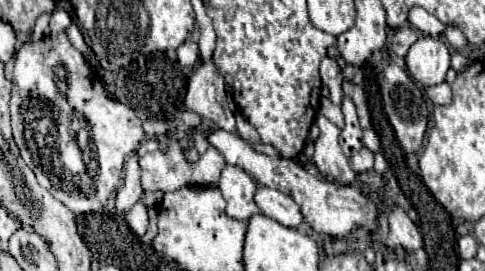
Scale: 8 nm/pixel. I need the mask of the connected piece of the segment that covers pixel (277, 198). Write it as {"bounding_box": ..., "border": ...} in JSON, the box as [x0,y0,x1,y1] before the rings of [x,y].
{"bounding_box":[254,187,304,229],"border":[[[258,187],[256,195],[254,195],[254,201],[266,217],[278,221],[284,227],[298,229],[304,223],[298,203],[294,203],[294,199],[290,199],[290,195],[284,195],[278,189]]]}

